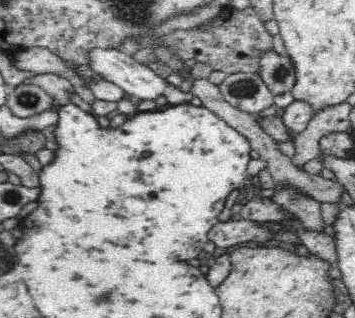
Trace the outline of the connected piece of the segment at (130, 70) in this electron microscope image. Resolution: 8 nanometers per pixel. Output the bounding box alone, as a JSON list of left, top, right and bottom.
[88,48,194,105]

